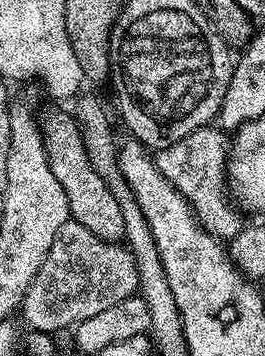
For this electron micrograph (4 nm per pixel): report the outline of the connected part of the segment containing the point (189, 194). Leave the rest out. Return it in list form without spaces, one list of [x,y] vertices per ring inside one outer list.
[[[205,126],[168,148],[159,149],[154,156],[156,169],[188,199],[201,228],[221,242],[231,242],[246,226],[241,209],[230,199],[226,175],[229,151],[229,137],[219,127]]]

